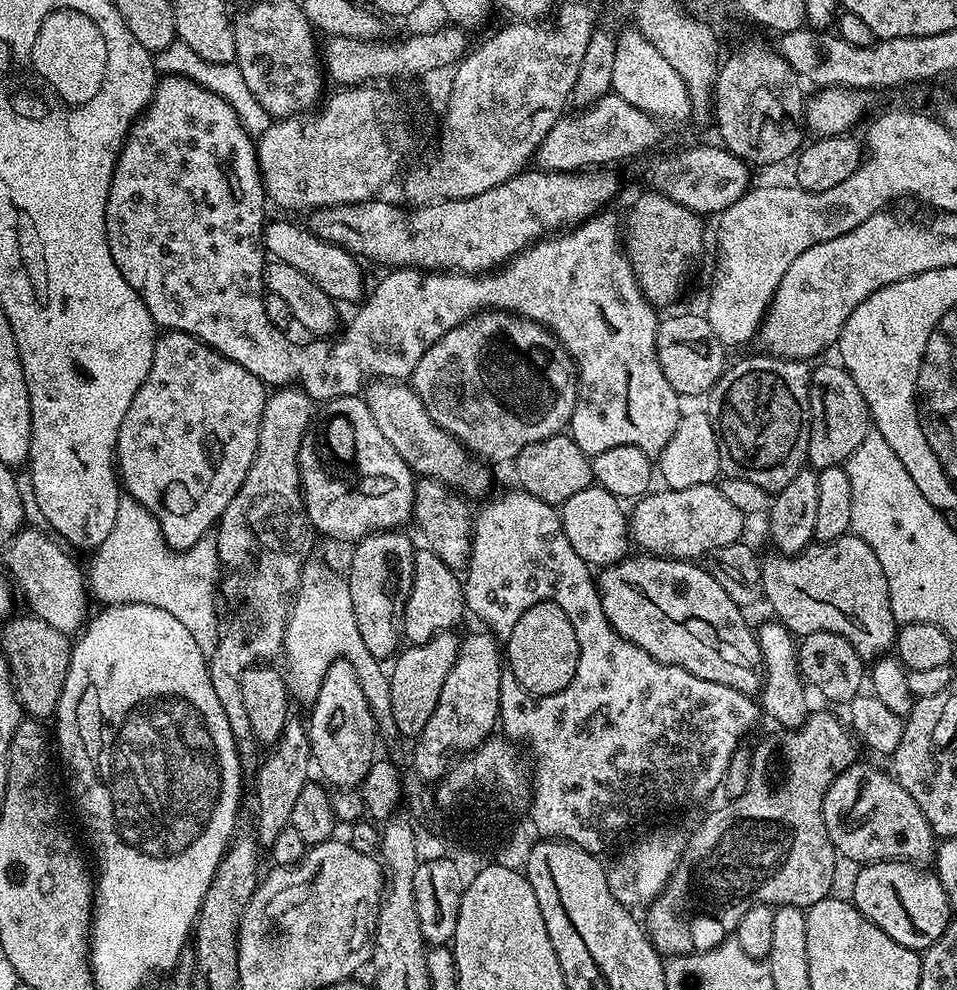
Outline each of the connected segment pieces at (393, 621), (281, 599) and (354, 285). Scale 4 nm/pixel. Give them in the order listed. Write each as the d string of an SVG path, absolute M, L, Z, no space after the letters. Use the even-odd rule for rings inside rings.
M389 530L369 532L363 540L355 541L353 548L346 579L350 602L354 602L354 622L358 622L358 634L362 634L366 650L384 662L387 656L395 657L402 644L404 611L414 578L414 547L404 530Z
M285 386L277 388L271 393L266 402L266 406L262 410L262 422L258 430L258 450L254 454L254 462L250 466L250 470L246 474L246 482L242 482L242 486L238 486L238 494L234 494L234 498L230 498L230 506L226 506L224 513L220 515L220 522L214 529L214 539L216 541L216 558L227 571L223 573L222 579L218 584L218 592L221 597L228 599L228 620L223 621L220 629L220 637L216 643L216 649L208 656L208 673L210 674L210 682L214 682L214 694L218 694L218 702L222 702L222 710L226 714L226 718L230 722L230 730L234 734L234 742L236 743L236 753L240 755L240 767L245 773L255 773L258 767L258 745L252 727L250 726L250 718L246 718L246 709L242 702L242 674L253 666L259 665L267 656L281 655L284 646L284 630L288 625L288 613L292 610L292 602L296 587L300 584L300 572L304 569L308 556L312 552L312 536L313 529L308 522L308 515L304 509L304 498L300 491L300 447L302 446L302 438L306 434L309 424L314 419L314 402L299 386Z
M288 220L265 223L263 245L267 255L277 260L285 260L290 266L302 270L302 274L306 274L310 282L318 282L318 286L322 286L322 290L326 290L326 294L332 300L359 301L366 292L364 272L360 269L361 261L342 246L318 238L303 223L300 224L291 224Z

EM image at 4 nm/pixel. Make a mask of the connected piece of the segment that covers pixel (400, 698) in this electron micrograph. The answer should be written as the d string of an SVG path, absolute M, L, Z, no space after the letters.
M455 631L443 632L430 638L425 644L405 647L395 657L396 665L390 668L388 681L394 726L401 737L419 736L430 714L434 714L434 706L438 706L438 694L442 694L442 682L446 682L446 674L450 674L450 666L454 666L458 658L461 637L456 635Z

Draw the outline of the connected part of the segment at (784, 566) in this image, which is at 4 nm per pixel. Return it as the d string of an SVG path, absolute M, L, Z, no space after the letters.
M854 535L837 540L813 542L795 556L764 556L762 570L763 599L772 607L771 615L797 637L815 632L838 634L858 650L865 662L891 653L898 625L890 610L890 590L878 554Z

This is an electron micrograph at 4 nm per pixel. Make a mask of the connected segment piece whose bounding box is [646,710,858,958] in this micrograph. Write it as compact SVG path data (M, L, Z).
M812 710L804 717L804 725L801 728L784 734L784 737L780 740L780 748L784 756L786 772L784 774L784 781L776 785L775 788L772 788L768 774L768 759L772 756L772 744L768 740L762 741L757 746L756 753L752 756L752 769L748 772L748 789L741 796L734 797L729 804L724 804L721 808L714 809L697 826L696 833L693 836L689 835L687 837L684 852L680 856L680 860L677 862L672 876L669 878L664 889L656 896L656 899L648 904L646 908L646 911L648 911L648 920L646 919L648 938L652 941L652 944L657 952L660 953L661 957L688 956L692 952L705 952L711 948L717 948L735 933L738 922L742 922L742 914L746 914L746 910L750 910L759 904L767 904L769 906L789 904L795 908L806 910L810 906L814 906L814 902L822 902L833 895L832 883L836 880L836 860L838 861L838 853L835 846L830 842L828 831L826 830L826 822L824 821L824 795L828 787L832 785L834 777L841 776L846 769L852 767L858 760L858 756L856 756L856 748L858 749L857 741L850 731L849 725L843 719L841 720L832 712L816 712L816 710Z

